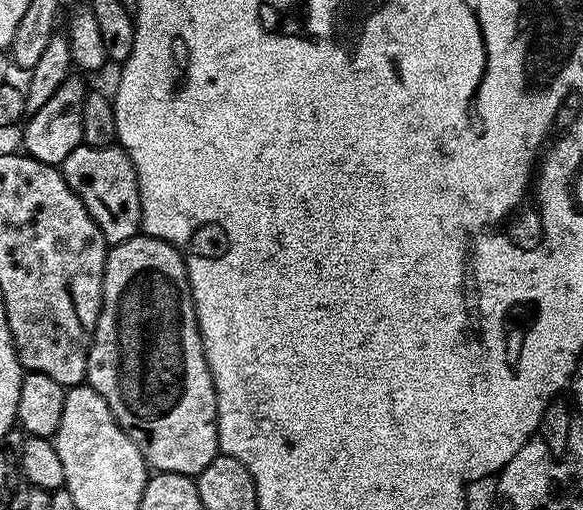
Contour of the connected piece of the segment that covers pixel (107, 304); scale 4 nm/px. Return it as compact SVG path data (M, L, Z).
M138 233L108 248L101 312L93 334L93 344L89 346L87 383L96 389L103 401L107 401L118 425L124 429L127 437L131 437L154 472L166 471L196 477L218 455L217 394L205 360L201 330L197 328L189 274L181 252L167 241Z

